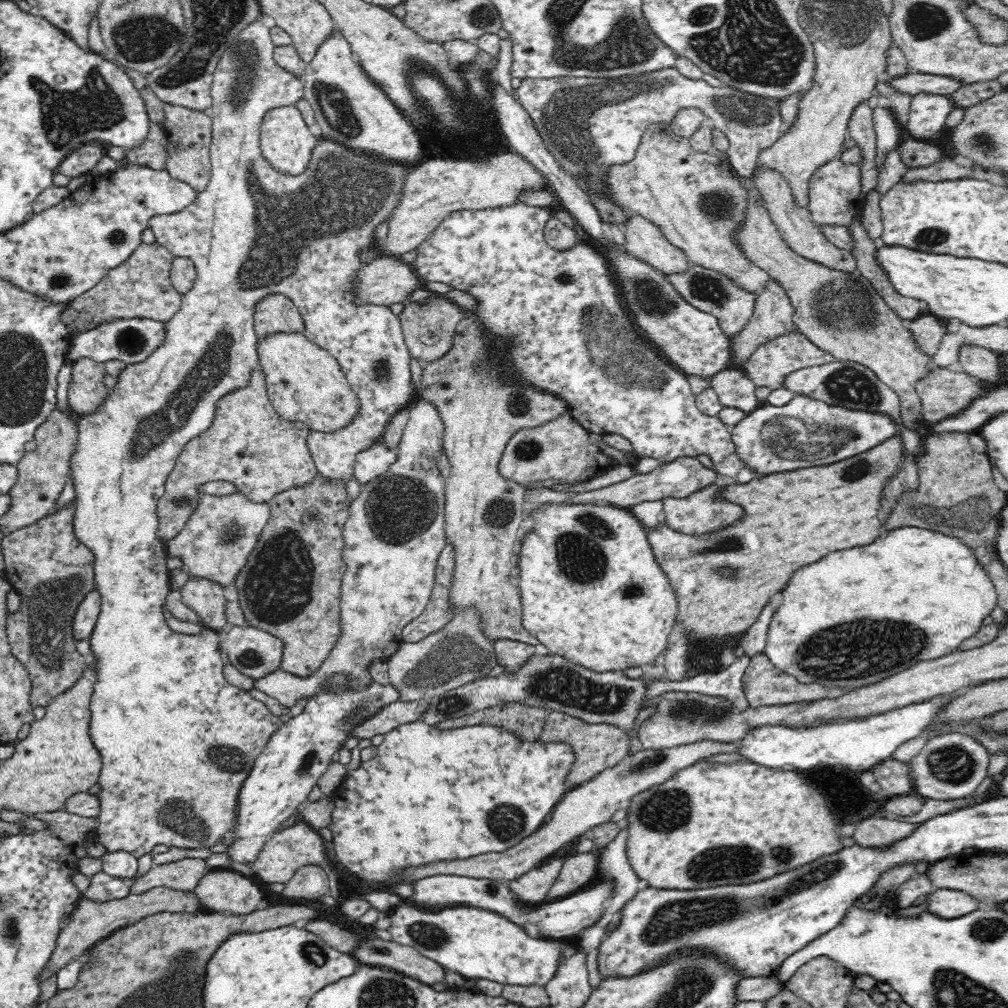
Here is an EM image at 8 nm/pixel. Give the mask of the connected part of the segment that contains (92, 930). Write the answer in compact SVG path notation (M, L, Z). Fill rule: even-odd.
M165 886L150 887L139 893L128 893L126 896L104 900L104 902L91 900L90 897L82 894L80 900L76 902L74 910L68 916L66 926L60 928L46 966L35 975L34 980L41 983L50 976L54 976L62 966L66 966L72 960L73 956L78 956L92 945L96 945L100 940L108 937L110 933L124 928L124 926L136 924L142 918L160 912L188 912L192 914L208 911L204 911L200 906L194 891L183 891Z

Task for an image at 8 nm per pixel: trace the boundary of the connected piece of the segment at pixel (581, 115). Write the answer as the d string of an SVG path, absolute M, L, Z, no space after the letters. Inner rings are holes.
M676 68L656 70L646 75L633 75L616 79L577 78L576 76L558 76L558 78L524 78L516 90L516 96L534 121L544 144L554 155L564 171L569 173L589 196L594 208L600 214L602 223L623 227L629 222L631 212L618 205L608 195L608 174L616 164L630 164L638 152L642 136L650 124L670 123L683 108L698 108L704 111L708 123L714 123L724 131L728 139L727 153L733 170L742 177L751 177L755 172L757 154L762 148L768 148L781 137L784 131L782 115L779 112L779 100L764 98L734 90L729 87L713 88L704 80L691 80L680 75Z

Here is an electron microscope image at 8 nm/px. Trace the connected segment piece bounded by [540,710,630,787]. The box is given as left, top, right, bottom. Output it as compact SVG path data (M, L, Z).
M551 710L546 718L546 726L544 726L540 741L557 740L570 743L576 751L576 762L572 766L572 772L566 778L566 782L572 787L592 780L594 776L598 776L606 768L614 768L616 764L620 764L629 754L628 749L630 748L628 733L618 726L606 723L592 724L568 713Z

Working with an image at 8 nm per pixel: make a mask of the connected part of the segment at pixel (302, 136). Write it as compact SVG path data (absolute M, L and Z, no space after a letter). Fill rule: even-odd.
M285 105L270 110L261 124L261 153L267 163L284 176L300 176L308 170L310 158L319 138L314 137L295 105Z

